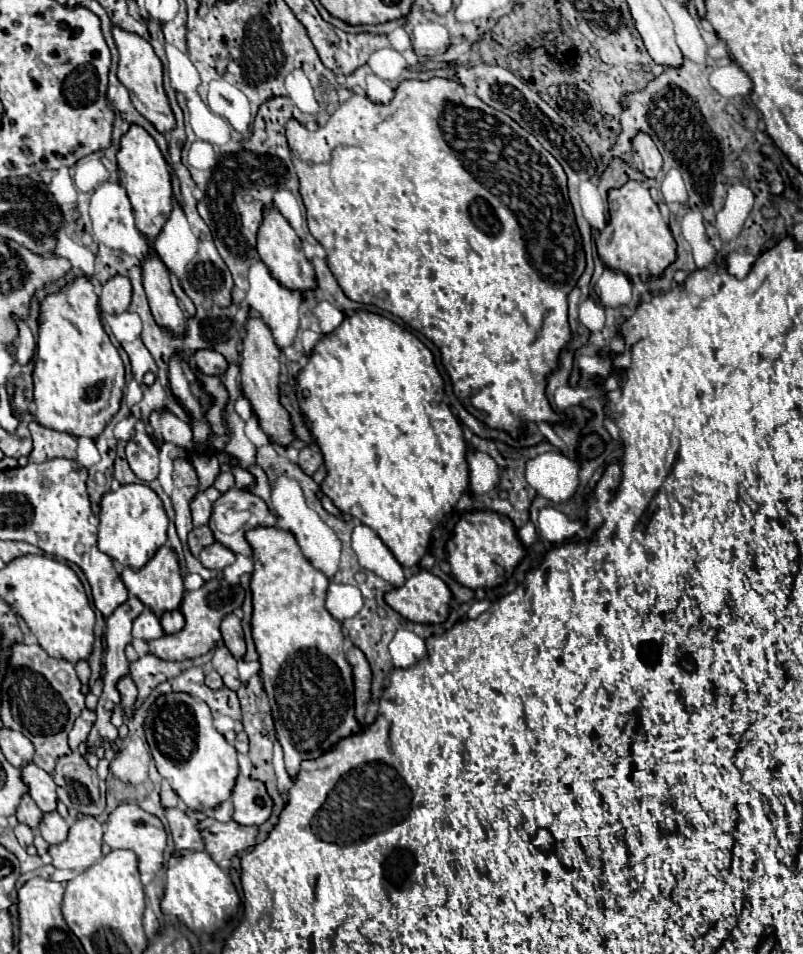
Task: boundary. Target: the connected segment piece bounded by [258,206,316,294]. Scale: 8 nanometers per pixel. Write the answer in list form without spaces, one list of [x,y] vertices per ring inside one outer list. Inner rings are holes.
[[[270,206],[264,208],[264,222],[258,230],[258,254],[262,262],[268,266],[270,274],[288,290],[298,290],[298,292],[308,292],[316,288],[316,274],[312,270],[312,262],[304,256],[302,252],[302,242],[288,224],[288,220],[278,212],[278,208]]]

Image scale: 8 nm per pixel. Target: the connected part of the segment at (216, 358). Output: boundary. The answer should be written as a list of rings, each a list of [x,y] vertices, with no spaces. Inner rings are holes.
[[[200,350],[196,352],[194,356],[196,364],[198,364],[198,370],[202,374],[208,374],[208,376],[218,376],[218,378],[224,378],[226,370],[228,370],[228,362],[222,354],[214,352],[214,350]]]

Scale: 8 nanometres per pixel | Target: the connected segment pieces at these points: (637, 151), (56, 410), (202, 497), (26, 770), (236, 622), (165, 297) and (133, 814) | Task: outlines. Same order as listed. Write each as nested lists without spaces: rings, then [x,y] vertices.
[[[638,134],[634,140],[634,156],[640,164],[640,170],[646,178],[656,178],[662,170],[662,156],[658,152],[658,148],[654,146],[652,138],[648,138],[646,134]]]
[[[86,276],[76,278],[72,284],[64,286],[60,292],[50,294],[42,302],[40,316],[40,336],[36,344],[36,364],[34,364],[34,404],[36,422],[48,426],[56,432],[72,434],[74,438],[98,438],[106,424],[120,408],[122,388],[124,388],[124,366],[118,350],[110,342],[102,328],[98,312],[98,296],[92,290],[92,282]]]
[[[208,488],[200,494],[196,494],[190,502],[190,508],[192,508],[192,520],[194,520],[194,526],[204,526],[208,524],[210,520],[210,514],[212,514],[212,504],[220,498],[220,492],[216,488]]]
[[[28,764],[22,768],[22,778],[30,788],[32,800],[38,804],[42,812],[54,812],[56,810],[56,784],[48,772],[38,768],[36,764]]]
[[[228,614],[222,620],[222,638],[226,648],[230,650],[230,654],[238,660],[244,658],[246,654],[246,644],[244,644],[244,634],[242,634],[242,626],[240,626],[240,618],[236,614]]]
[[[160,258],[146,260],[142,266],[144,290],[150,302],[152,316],[158,326],[170,328],[176,336],[186,334],[186,314],[178,306],[178,300],[172,292],[168,270]]]
[[[120,804],[106,822],[106,832],[104,832],[104,842],[118,850],[132,850],[138,856],[138,868],[142,874],[156,874],[162,870],[164,864],[164,848],[168,842],[168,834],[164,824],[160,822],[160,818],[156,818],[154,814],[148,814],[146,810],[142,810],[136,804]]]

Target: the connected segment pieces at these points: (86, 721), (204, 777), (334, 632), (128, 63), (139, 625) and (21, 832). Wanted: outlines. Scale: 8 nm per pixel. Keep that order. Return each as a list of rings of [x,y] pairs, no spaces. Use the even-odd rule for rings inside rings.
[[[82,710],[82,714],[76,718],[76,724],[74,724],[74,728],[72,728],[70,736],[68,736],[68,744],[70,744],[72,750],[78,750],[78,746],[82,742],[86,742],[94,720],[96,720],[96,714],[92,710]]]
[[[164,694],[160,696],[148,710],[146,718],[146,738],[152,750],[152,756],[156,760],[156,768],[162,774],[162,778],[168,780],[168,784],[176,790],[176,794],[182,798],[182,802],[190,810],[206,810],[216,808],[224,800],[230,798],[232,788],[236,784],[238,776],[238,760],[236,760],[236,748],[226,742],[226,738],[214,728],[212,714],[208,706],[188,694]]]
[[[254,528],[246,532],[246,540],[252,546],[254,572],[250,580],[252,588],[252,638],[262,664],[264,690],[272,704],[272,718],[276,726],[276,738],[284,750],[286,772],[296,778],[304,760],[316,760],[330,750],[338,740],[358,734],[362,730],[354,716],[354,682],[352,666],[344,654],[342,624],[330,616],[324,606],[330,580],[316,570],[308,558],[304,558],[296,538],[278,528]]]
[[[112,28],[112,36],[114,42],[118,46],[118,54],[120,54],[120,62],[118,62],[118,80],[126,86],[126,90],[130,92],[130,100],[134,104],[134,108],[148,118],[148,122],[154,124],[154,128],[160,134],[170,132],[176,126],[176,118],[174,112],[170,108],[168,96],[164,92],[164,84],[162,84],[162,74],[164,74],[164,66],[160,62],[160,58],[154,54],[150,42],[146,42],[144,38],[140,38],[138,34],[120,30],[120,28]]]
[[[144,610],[144,612],[134,620],[132,636],[150,642],[150,640],[162,638],[162,636],[164,636],[164,630],[162,630],[162,626],[160,626],[160,620],[158,620],[150,610]]]
[[[18,824],[18,826],[14,828],[14,832],[16,832],[16,838],[18,838],[20,846],[28,848],[28,846],[32,844],[32,840],[34,840],[34,832],[32,832],[26,824]]]

